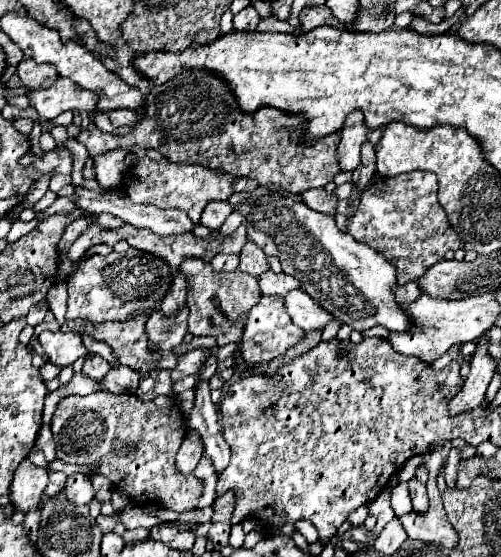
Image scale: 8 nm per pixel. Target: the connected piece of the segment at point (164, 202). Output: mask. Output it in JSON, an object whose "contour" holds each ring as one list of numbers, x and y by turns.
{"contour":[[144,156,128,170,128,184,124,178,124,188,128,190,128,198,136,204,152,204,156,208,178,208,184,210,194,224,198,224,202,210,208,202,228,200,234,194,234,180,236,176,226,172,222,174,222,170,208,170,198,164,176,164,168,158,156,162]]}

